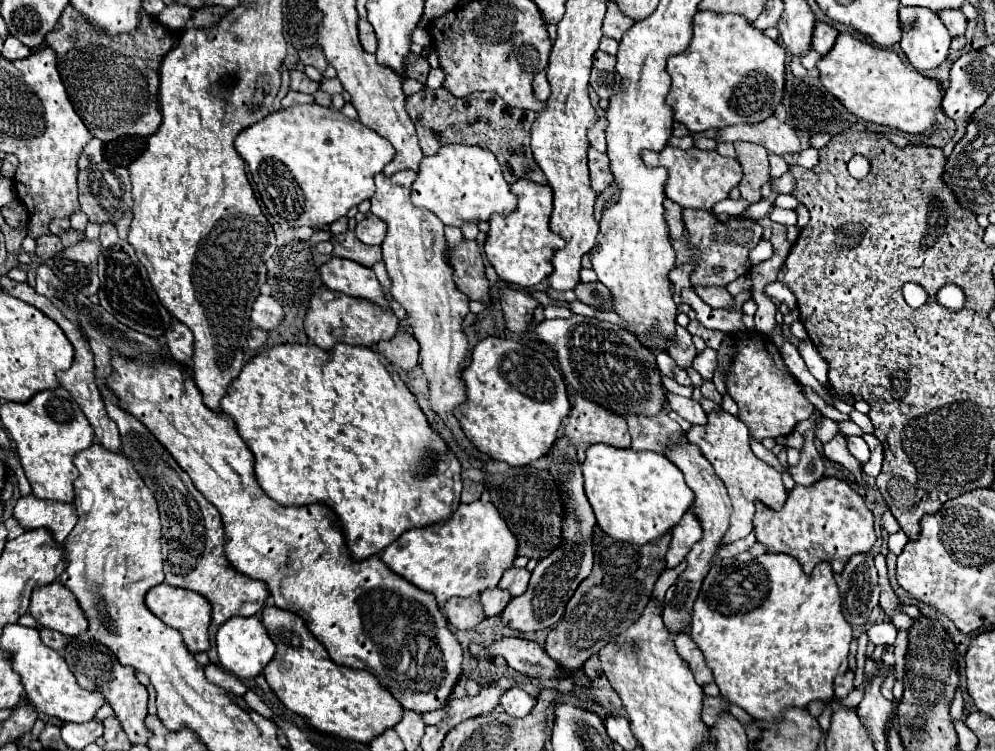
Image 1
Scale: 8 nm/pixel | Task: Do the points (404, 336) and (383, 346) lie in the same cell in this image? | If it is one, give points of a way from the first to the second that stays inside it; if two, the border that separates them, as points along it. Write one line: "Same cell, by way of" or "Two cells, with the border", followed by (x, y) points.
Same cell, by way of (394, 346)

